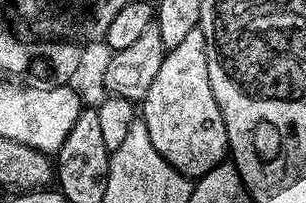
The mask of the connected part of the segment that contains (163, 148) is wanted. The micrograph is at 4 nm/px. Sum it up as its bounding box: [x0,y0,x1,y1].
[141,28,229,179]

